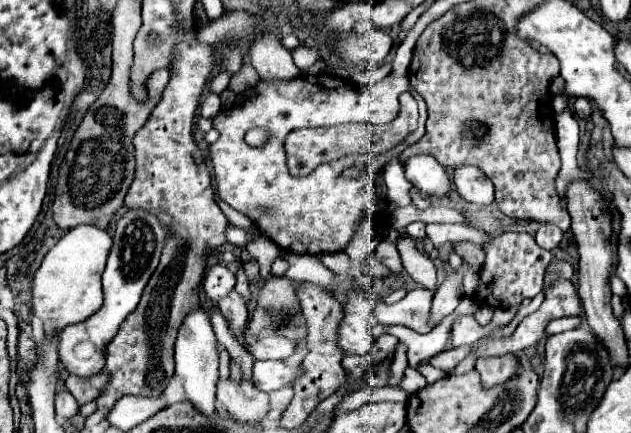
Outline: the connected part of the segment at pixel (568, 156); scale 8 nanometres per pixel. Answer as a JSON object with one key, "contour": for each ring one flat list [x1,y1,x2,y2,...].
{"contour":[[567,107,562,115,556,115,556,141,558,141,558,151,562,157,562,171,558,175,556,187,558,193,562,195,562,207,566,207,566,185,572,177,580,175,580,169,576,165,576,151,578,151,578,121,570,113]]}

